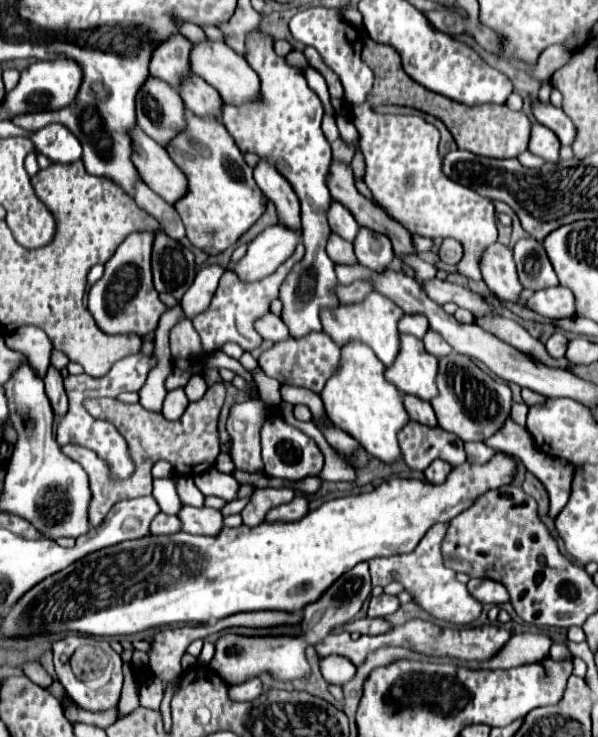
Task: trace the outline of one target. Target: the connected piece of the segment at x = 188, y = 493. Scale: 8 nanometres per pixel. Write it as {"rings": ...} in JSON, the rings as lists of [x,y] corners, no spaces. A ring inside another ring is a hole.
{"rings":[[[173,476],[179,482],[179,498],[183,498],[183,504],[189,506],[203,506],[203,494],[193,486],[193,478],[183,478],[183,476]]]}

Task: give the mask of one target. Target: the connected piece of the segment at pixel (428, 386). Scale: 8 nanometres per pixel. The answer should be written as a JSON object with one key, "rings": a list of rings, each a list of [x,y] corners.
{"rings":[[[399,334],[399,358],[395,358],[391,368],[385,368],[385,378],[403,394],[413,394],[429,402],[437,394],[435,376],[437,358],[427,354],[419,338]]]}

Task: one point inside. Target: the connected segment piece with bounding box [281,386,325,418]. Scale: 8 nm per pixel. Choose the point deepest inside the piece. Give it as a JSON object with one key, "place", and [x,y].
{"place":[292,395]}

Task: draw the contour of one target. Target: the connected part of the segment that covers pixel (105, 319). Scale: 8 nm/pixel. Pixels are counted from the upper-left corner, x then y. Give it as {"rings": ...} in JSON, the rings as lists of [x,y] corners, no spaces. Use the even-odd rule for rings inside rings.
{"rings":[[[151,232],[127,236],[105,264],[105,274],[91,286],[87,308],[105,334],[139,334],[143,338],[155,332],[159,316],[167,310],[151,280],[153,238]]]}

